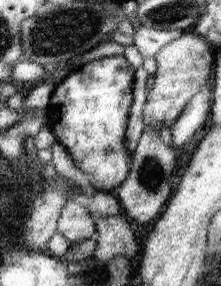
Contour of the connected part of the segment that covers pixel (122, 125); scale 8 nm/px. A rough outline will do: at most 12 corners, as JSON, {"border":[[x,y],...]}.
{"border":[[89,62],[55,85],[48,127],[97,191],[129,175],[134,69]]}

